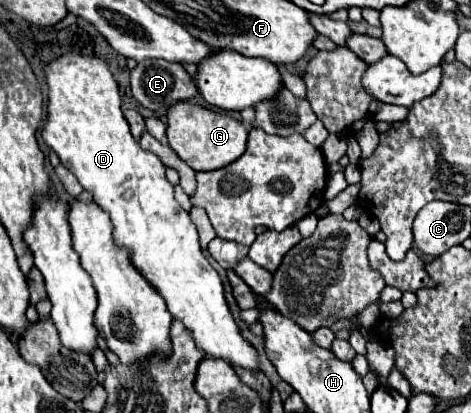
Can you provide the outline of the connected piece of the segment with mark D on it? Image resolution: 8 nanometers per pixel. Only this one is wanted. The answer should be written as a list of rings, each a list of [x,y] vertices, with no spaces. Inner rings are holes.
[[[64,54],[54,58],[44,68],[48,84],[48,118],[42,128],[44,142],[58,154],[60,162],[78,178],[84,190],[92,192],[94,202],[110,214],[114,224],[114,240],[118,246],[124,246],[132,252],[134,266],[148,278],[148,282],[158,290],[166,300],[170,314],[176,320],[182,320],[186,328],[194,334],[196,346],[208,356],[224,358],[230,364],[242,366],[246,370],[258,368],[256,350],[240,336],[238,326],[226,306],[224,288],[218,272],[204,258],[198,242],[196,226],[192,224],[188,212],[184,212],[174,200],[174,186],[164,176],[164,164],[160,158],[142,150],[140,144],[132,138],[128,122],[120,108],[118,84],[102,58],[84,56],[84,54]]]

